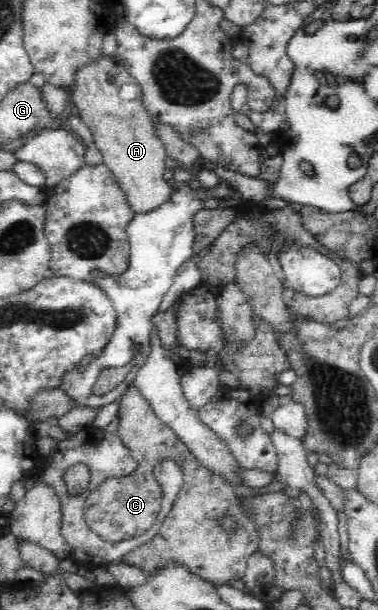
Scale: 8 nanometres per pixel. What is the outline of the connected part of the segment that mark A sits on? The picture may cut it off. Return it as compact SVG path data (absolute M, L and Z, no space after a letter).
M99 58L78 68L70 91L70 101L82 122L90 129L96 149L104 158L103 166L110 170L123 190L127 206L134 214L152 212L166 204L174 186L164 180L168 156L162 141L154 133L154 122L142 105L142 91L136 79L122 66L108 58Z

